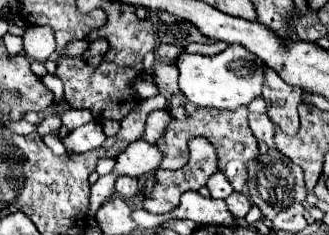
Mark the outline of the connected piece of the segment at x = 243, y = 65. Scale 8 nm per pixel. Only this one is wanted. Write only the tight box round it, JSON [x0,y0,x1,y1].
[178,45,264,109]

